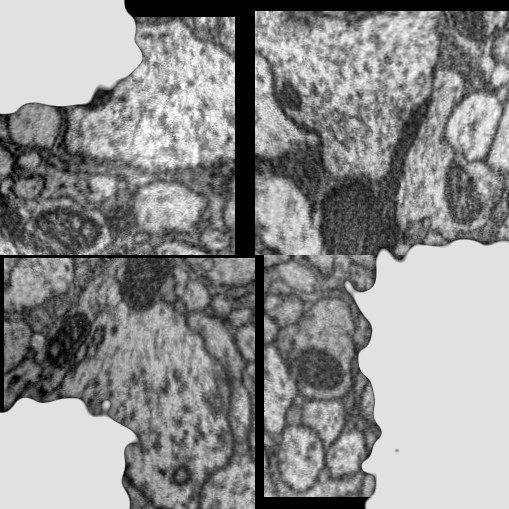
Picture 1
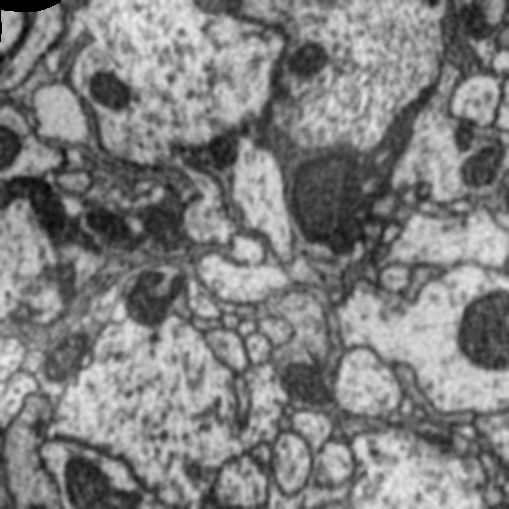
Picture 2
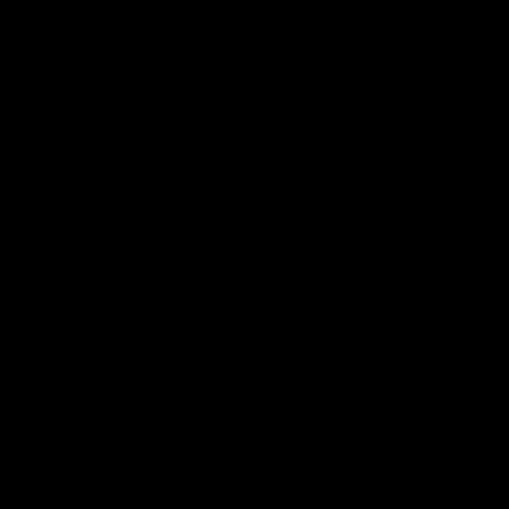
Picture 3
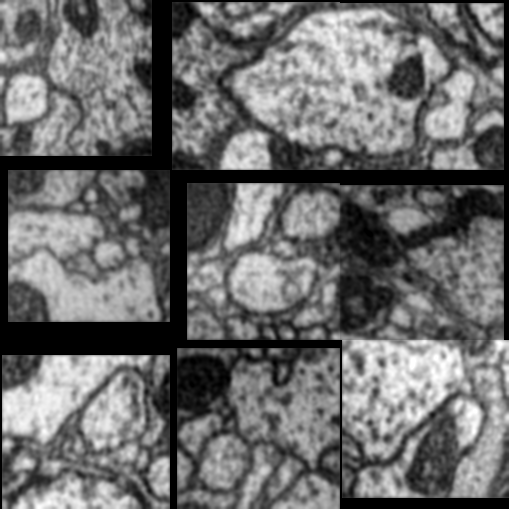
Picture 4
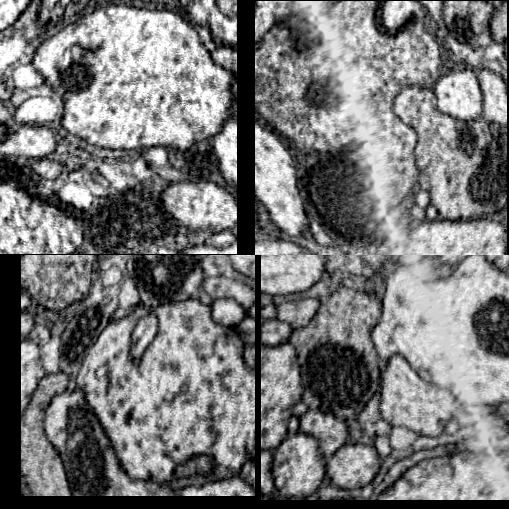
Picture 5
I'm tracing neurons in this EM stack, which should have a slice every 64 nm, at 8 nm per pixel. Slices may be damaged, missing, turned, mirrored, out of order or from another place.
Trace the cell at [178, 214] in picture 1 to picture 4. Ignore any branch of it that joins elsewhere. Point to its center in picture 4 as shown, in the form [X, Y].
[310, 214]

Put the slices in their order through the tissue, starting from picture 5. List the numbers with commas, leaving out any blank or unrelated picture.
5, 4, 2, 1

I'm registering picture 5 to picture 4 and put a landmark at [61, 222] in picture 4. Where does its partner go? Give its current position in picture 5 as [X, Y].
[449, 232]

